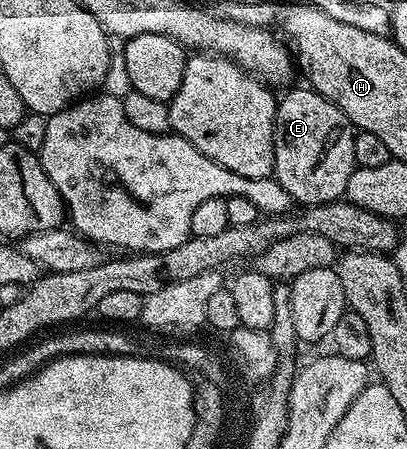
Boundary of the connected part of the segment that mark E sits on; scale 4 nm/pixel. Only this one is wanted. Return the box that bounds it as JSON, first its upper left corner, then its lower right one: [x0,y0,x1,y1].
[273,88,356,207]

